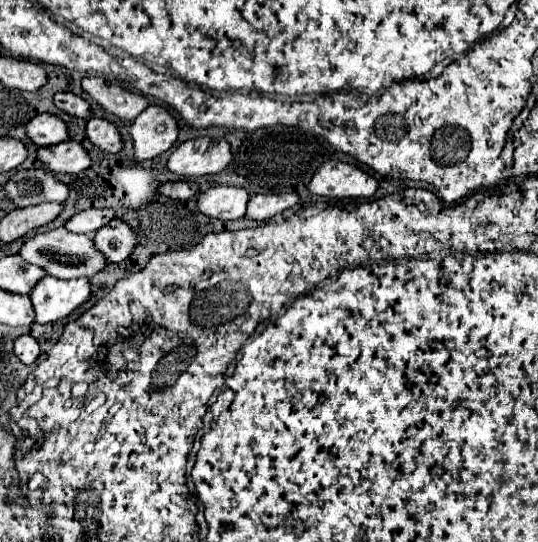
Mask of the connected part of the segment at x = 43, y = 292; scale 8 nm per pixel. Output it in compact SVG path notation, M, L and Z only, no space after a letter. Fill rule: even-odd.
M54 276L42 278L38 286L34 286L34 294L30 300L36 310L36 322L48 324L70 316L78 306L82 306L90 298L90 280L60 280Z

